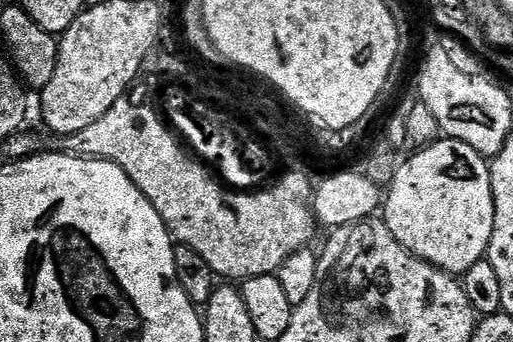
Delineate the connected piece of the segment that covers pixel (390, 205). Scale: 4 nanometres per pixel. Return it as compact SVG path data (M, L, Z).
M451 137L441 138L428 147L409 154L407 158L391 176L392 188L386 191L386 198L382 203L383 226L412 254L450 275L463 276L470 265L487 256L490 237L494 233L494 197L489 164L485 156L479 155L473 147Z

